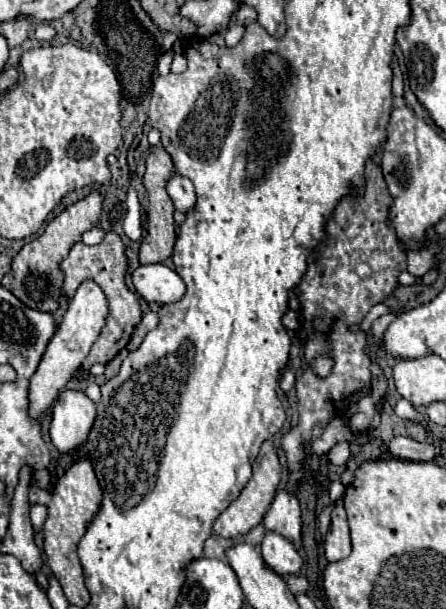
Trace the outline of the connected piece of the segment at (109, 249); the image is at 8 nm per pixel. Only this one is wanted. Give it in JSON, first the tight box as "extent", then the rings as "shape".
{"extent":[61,234,141,370],"shape":[[[107,234],[99,246],[87,246],[83,242],[77,242],[69,256],[61,262],[61,270],[65,274],[65,294],[71,298],[77,290],[77,286],[81,282],[85,282],[85,278],[93,278],[103,290],[105,290],[105,296],[109,298],[109,306],[111,306],[111,316],[109,316],[109,322],[105,324],[105,330],[101,330],[101,336],[97,338],[97,342],[93,344],[91,348],[91,354],[87,356],[87,360],[83,362],[83,368],[89,370],[95,362],[101,362],[101,364],[107,364],[109,360],[113,360],[129,342],[135,326],[141,322],[141,304],[139,304],[139,296],[127,288],[125,284],[125,274],[127,274],[127,256],[125,256],[125,248],[123,248],[123,242],[117,234]]]}

